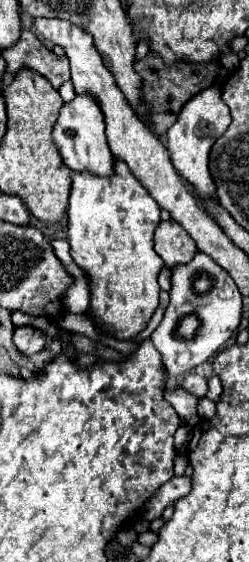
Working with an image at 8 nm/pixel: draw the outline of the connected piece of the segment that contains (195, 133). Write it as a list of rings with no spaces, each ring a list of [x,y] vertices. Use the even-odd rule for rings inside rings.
[[[211,86],[205,92],[199,92],[199,96],[193,96],[193,100],[189,100],[181,108],[177,122],[165,134],[165,144],[167,144],[171,162],[177,170],[177,174],[191,186],[197,200],[203,200],[203,202],[213,200],[219,204],[217,192],[215,192],[215,182],[207,168],[207,158],[209,158],[211,146],[215,144],[215,140],[219,136],[223,136],[223,132],[229,128],[229,124],[231,124],[231,116],[229,116],[227,104],[221,97],[221,89],[218,86]]]

